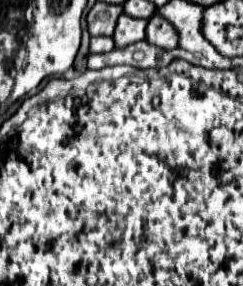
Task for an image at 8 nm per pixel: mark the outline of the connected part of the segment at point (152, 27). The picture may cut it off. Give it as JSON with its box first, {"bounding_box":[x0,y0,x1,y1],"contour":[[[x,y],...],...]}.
{"bounding_box":[147,17,177,49],"contour":[[[151,17],[147,23],[147,39],[149,45],[159,49],[175,49],[177,47],[177,33],[175,29],[161,17]]]}

